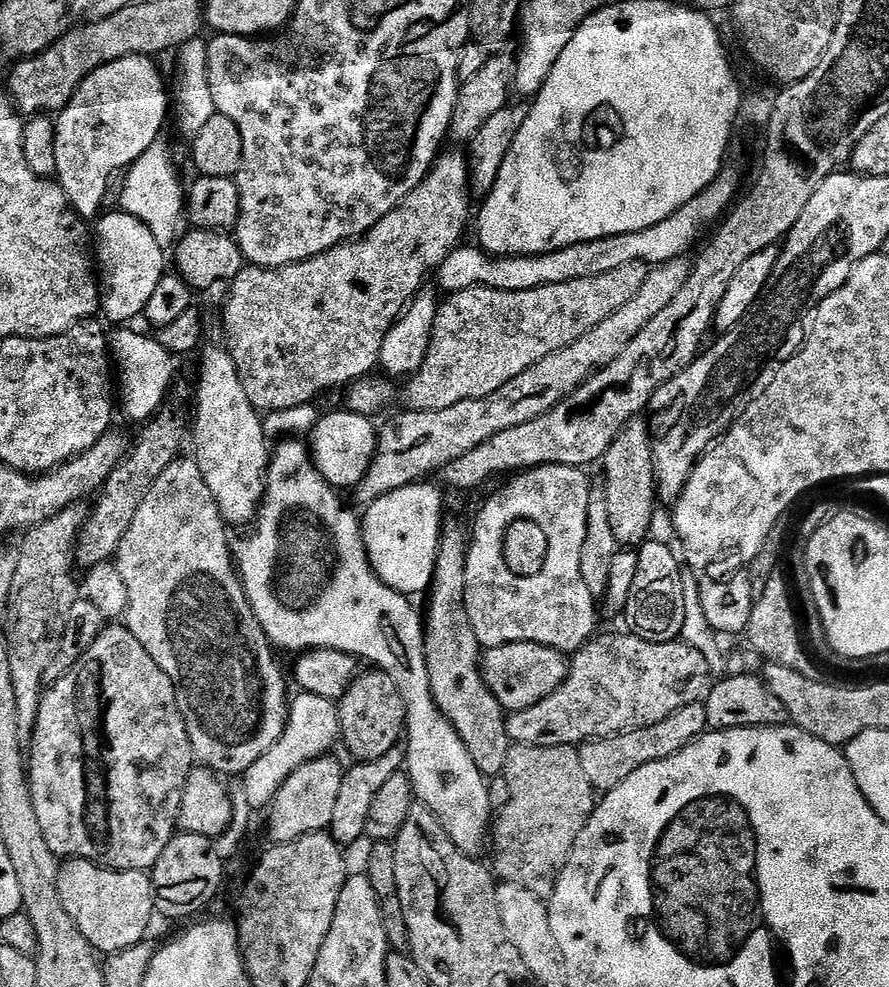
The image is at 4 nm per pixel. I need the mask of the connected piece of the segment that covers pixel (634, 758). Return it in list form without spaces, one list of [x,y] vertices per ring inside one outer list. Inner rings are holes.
[[[703,703],[682,706],[682,710],[649,728],[639,728],[618,736],[597,738],[579,745],[582,770],[586,770],[586,778],[590,778],[592,787],[597,793],[607,794],[614,791],[622,782],[626,782],[626,778],[630,778],[634,770],[650,762],[658,762],[678,754],[687,744],[693,744],[707,731],[709,731],[708,719]]]

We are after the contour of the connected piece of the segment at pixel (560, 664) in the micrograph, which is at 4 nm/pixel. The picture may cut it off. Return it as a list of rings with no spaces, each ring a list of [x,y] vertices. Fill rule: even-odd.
[[[523,640],[488,648],[482,656],[482,675],[486,686],[496,695],[505,713],[523,714],[530,710],[530,706],[538,706],[538,702],[554,694],[554,690],[566,682],[569,665],[569,657],[556,648]]]

